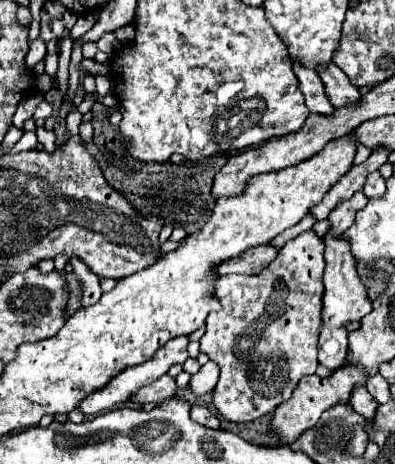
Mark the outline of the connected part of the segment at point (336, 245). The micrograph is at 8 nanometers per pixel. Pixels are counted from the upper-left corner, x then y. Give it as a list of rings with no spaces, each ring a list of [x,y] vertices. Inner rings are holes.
[[[355,192],[351,200],[341,202],[331,214],[329,214],[329,222],[331,228],[327,230],[323,242],[325,242],[325,274],[323,274],[323,284],[325,284],[325,296],[323,296],[323,326],[321,326],[321,334],[319,334],[319,364],[337,370],[349,364],[347,360],[347,352],[349,352],[349,342],[347,342],[347,330],[345,330],[345,322],[351,320],[361,320],[365,314],[371,312],[371,302],[367,298],[367,290],[361,284],[357,270],[355,270],[355,258],[351,254],[351,246],[347,242],[347,238],[343,238],[343,232],[351,226],[351,222],[355,220],[355,212],[361,210],[367,204],[367,196],[363,192]]]

